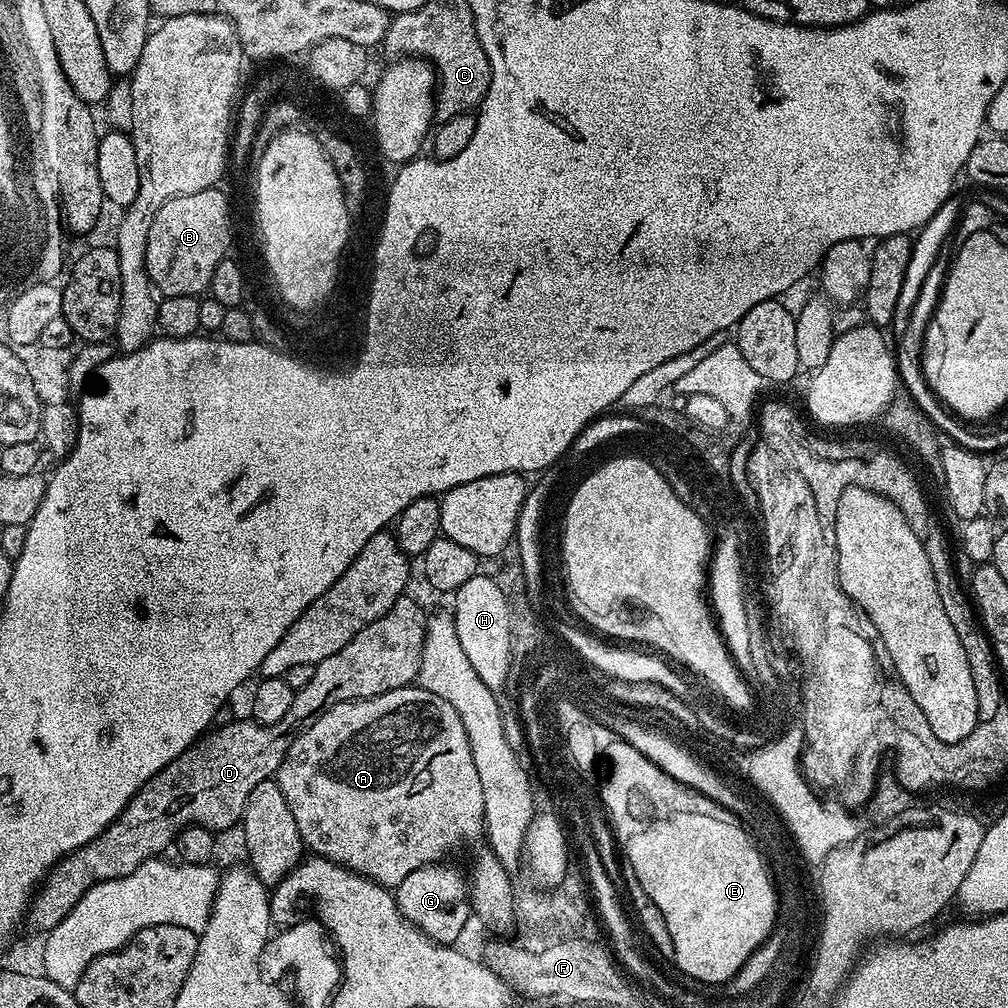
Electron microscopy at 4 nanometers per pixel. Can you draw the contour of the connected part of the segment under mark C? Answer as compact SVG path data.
M393 15L386 30L383 51L388 51L392 58L419 58L432 65L438 77L434 93L435 119L443 122L458 114L475 113L486 98L486 90L490 90L490 62L486 58L486 50L482 50L482 42L442 40L440 32L424 32L424 26L396 26L398 22L399 18Z

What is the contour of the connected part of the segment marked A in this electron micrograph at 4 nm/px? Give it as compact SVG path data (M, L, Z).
M419 686L390 690L386 694L371 696L365 700L347 700L328 708L301 736L296 737L280 767L278 783L290 806L290 814L294 814L294 822L301 838L315 855L341 864L389 890L397 888L402 878L406 878L406 874L414 874L414 870L427 864L441 863L445 859L444 855L454 851L460 843L472 844L486 832L482 778L478 778L478 766L474 766L474 754L470 738L466 734L466 726L462 726L458 710L454 710L454 706L446 702L446 698L438 698L438 694L430 694L430 690Z

